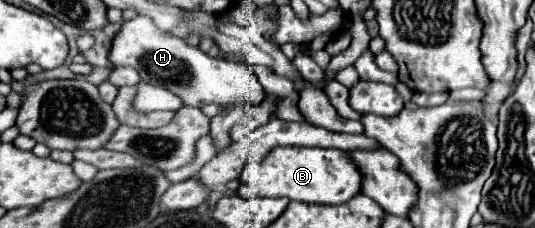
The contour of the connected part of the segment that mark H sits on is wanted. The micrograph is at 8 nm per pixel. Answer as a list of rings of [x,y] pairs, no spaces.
[[[135,16],[133,20],[121,24],[109,50],[109,62],[111,68],[135,68],[141,80],[147,84],[161,88],[165,84],[165,88],[179,96],[185,106],[201,108],[211,102],[221,106],[239,106],[243,102],[261,104],[265,100],[265,92],[249,66],[243,62],[211,58],[197,46],[189,46],[185,40],[157,28],[147,16]]]

